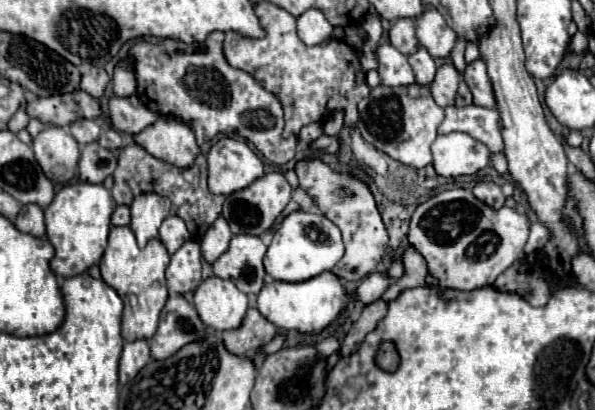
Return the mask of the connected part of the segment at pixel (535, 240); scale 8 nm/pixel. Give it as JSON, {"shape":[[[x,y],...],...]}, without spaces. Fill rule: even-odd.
{"shape":[[[533,222],[533,224],[531,224],[531,230],[529,230],[529,240],[527,240],[527,244],[525,244],[525,252],[531,254],[531,252],[541,250],[541,248],[545,246],[547,238],[549,238],[547,228],[545,228],[543,224],[539,224],[539,222]]]}

